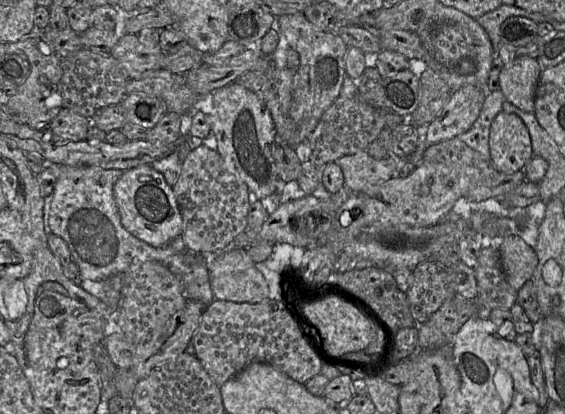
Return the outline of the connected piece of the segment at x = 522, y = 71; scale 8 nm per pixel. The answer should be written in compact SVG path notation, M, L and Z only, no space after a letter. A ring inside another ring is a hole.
M516 56L509 63L502 63L498 77L498 91L504 100L525 113L534 113L535 89L541 73L540 64L525 57Z

